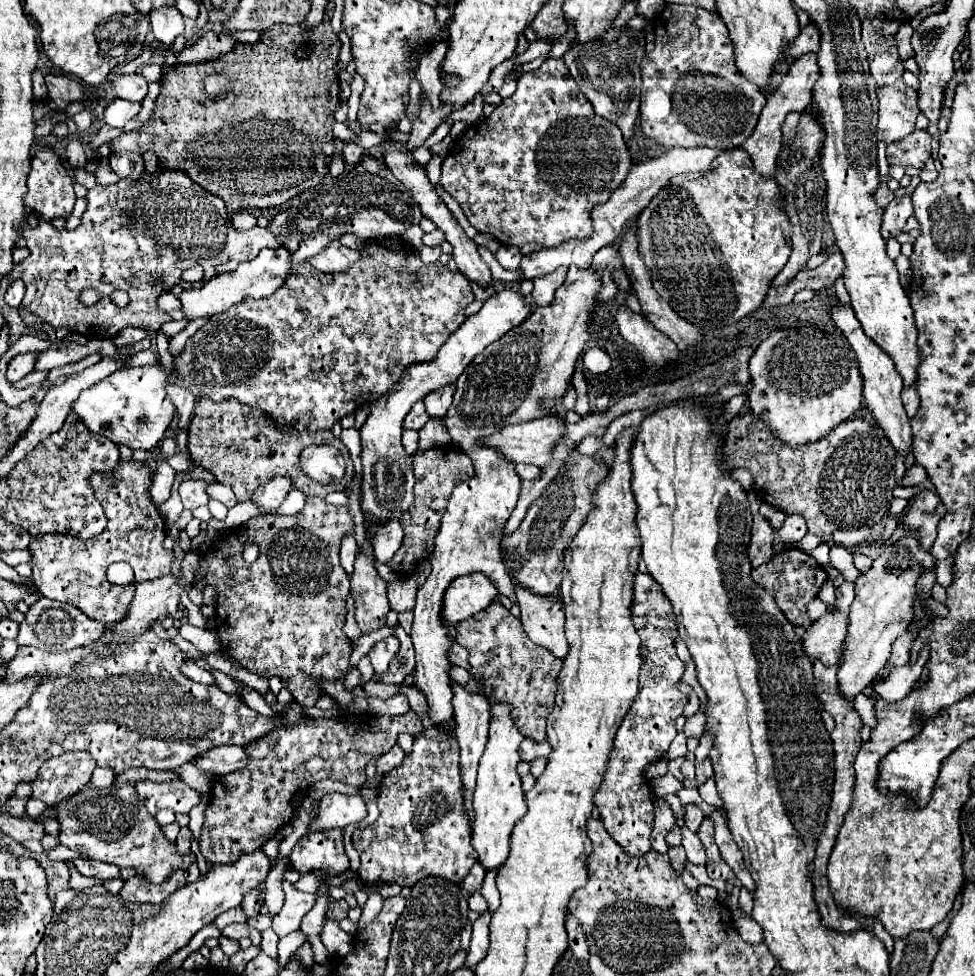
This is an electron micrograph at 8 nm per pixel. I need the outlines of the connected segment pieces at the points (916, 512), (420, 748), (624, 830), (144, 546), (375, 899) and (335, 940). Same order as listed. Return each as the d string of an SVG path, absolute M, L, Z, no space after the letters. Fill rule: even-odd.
M921 491L913 497L913 505L905 515L905 523L909 521L907 525L919 531L917 539L921 541L921 545L931 547L937 537L937 523L941 521L943 513L945 509L941 497L933 491Z
M437 727L423 729L413 743L413 751L405 761L383 775L377 789L379 819L365 829L353 833L353 847L361 857L361 867L357 877L365 885L397 883L401 887L413 887L425 875L441 875L453 881L461 881L477 861L477 851L471 845L469 821L465 821L465 811L461 809L461 777L459 777L459 745L455 737L445 737Z
M635 573L633 581L633 605L631 617L637 635L641 637L641 677L639 695L629 709L625 721L619 725L615 735L615 747L609 757L609 775L595 797L595 807L601 813L601 821L611 837L627 849L627 853L641 857L651 849L651 829L653 829L653 789L651 781L645 777L645 769L651 763L663 759L671 741L677 735L675 721L687 705L687 695L679 693L677 683L685 671L685 663L675 653L675 639L679 637L677 619L673 615L673 605L647 573Z
M119 461L111 477L95 473L91 477L95 499L103 505L107 527L93 539L79 539L69 533L43 533L29 545L33 583L45 597L77 605L85 615L113 623L123 621L129 603L133 601L135 585L171 573L175 553L163 547L167 537L165 519L151 503L151 471L147 461ZM113 561L127 561L133 565L135 581L131 585L113 585L107 581L105 571Z
M371 891L367 903L363 905L363 915L361 915L361 919L359 919L357 931L365 929L365 925L369 925L369 923L377 917L377 913L381 911L381 903L383 903L383 897L379 895L379 891Z
M327 921L321 931L321 941L327 947L327 951L339 951L339 955L349 953L351 949L351 935L345 933L337 921Z

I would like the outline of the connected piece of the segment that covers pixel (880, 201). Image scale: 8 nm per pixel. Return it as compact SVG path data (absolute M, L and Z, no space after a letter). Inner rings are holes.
M879 181L877 189L875 189L875 193L873 193L873 199L875 199L875 203L877 203L879 207L883 207L883 209L895 199L893 191L887 187L887 181Z

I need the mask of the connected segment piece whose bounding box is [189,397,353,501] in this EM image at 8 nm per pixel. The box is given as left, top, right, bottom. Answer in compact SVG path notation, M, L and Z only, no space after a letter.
M201 397L195 405L195 415L189 425L189 455L191 459L213 473L213 477L219 483L225 483L233 489L237 501L249 501L253 491L263 485L265 481L271 481L277 475L289 477L293 481L293 487L303 491L307 497L325 497L327 493L335 491L335 487L325 487L315 481L311 481L299 467L299 453L311 445L311 443L327 443L341 451L347 473L343 481L343 489L351 485L353 481L353 463L349 457L349 451L333 435L333 431L297 431L293 427L285 427L275 423L267 413L259 409L249 407L237 399L230 397L221 401L211 401L207 397Z

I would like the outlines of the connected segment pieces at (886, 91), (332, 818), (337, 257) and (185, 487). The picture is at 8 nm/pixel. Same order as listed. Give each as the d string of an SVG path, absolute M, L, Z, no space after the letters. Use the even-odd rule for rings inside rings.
M895 81L895 85L879 87L879 125L877 137L885 143L899 141L907 137L909 131L915 129L915 117L919 115L917 93L907 87L903 81Z
M331 793L319 801L319 813L311 821L311 829L329 829L329 827L347 827L359 823L367 817L367 807L361 795L341 795Z
M333 241L325 251L321 251L319 255L307 259L315 269L319 269L321 273L333 273L333 271L345 271L349 265L357 263L361 259L359 251L347 249L343 247L339 241Z
M185 479L179 487L179 495L183 501L183 507L193 511L201 505L209 503L209 495L207 495L207 483L203 479Z

